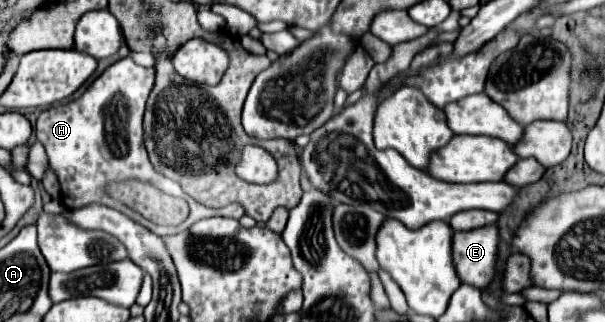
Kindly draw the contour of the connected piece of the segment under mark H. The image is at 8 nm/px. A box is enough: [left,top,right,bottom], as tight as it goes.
[36,57,160,229]

